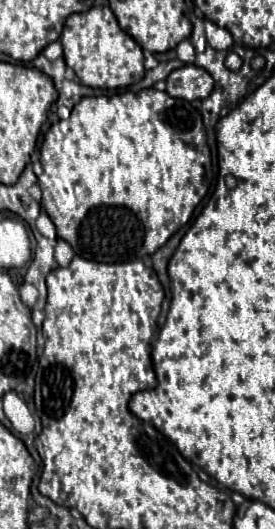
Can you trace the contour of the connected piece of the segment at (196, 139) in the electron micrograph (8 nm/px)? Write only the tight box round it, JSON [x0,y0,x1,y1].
[38,89,211,263]

